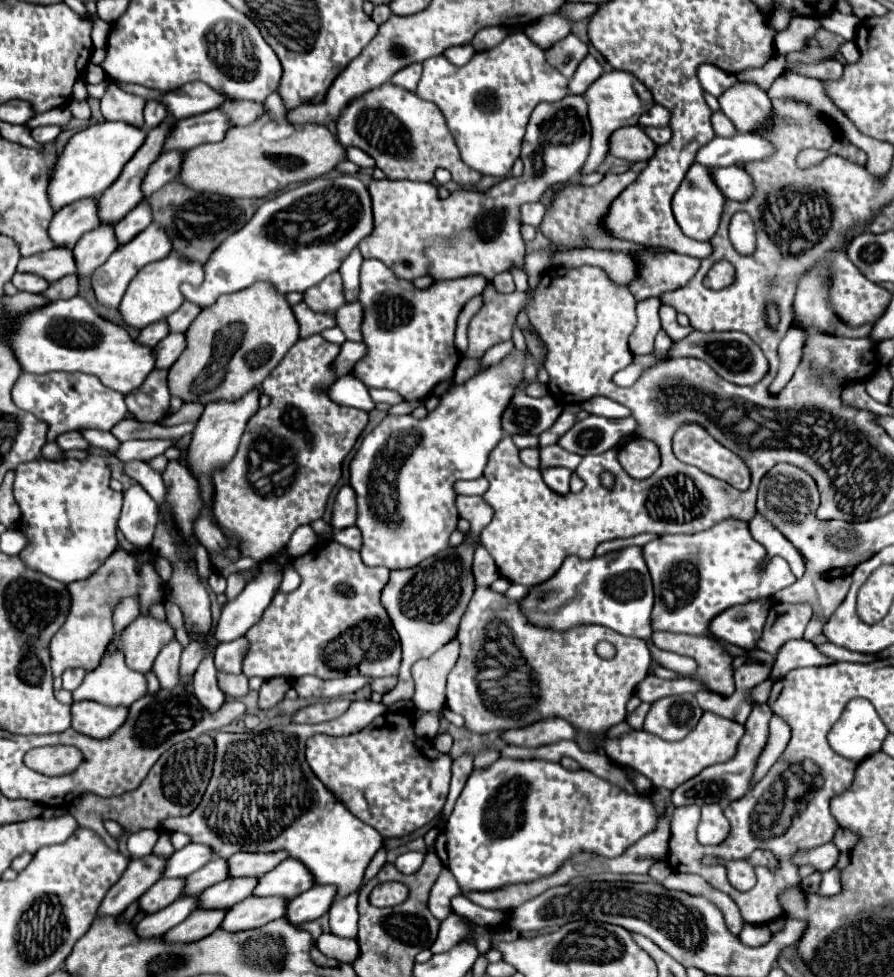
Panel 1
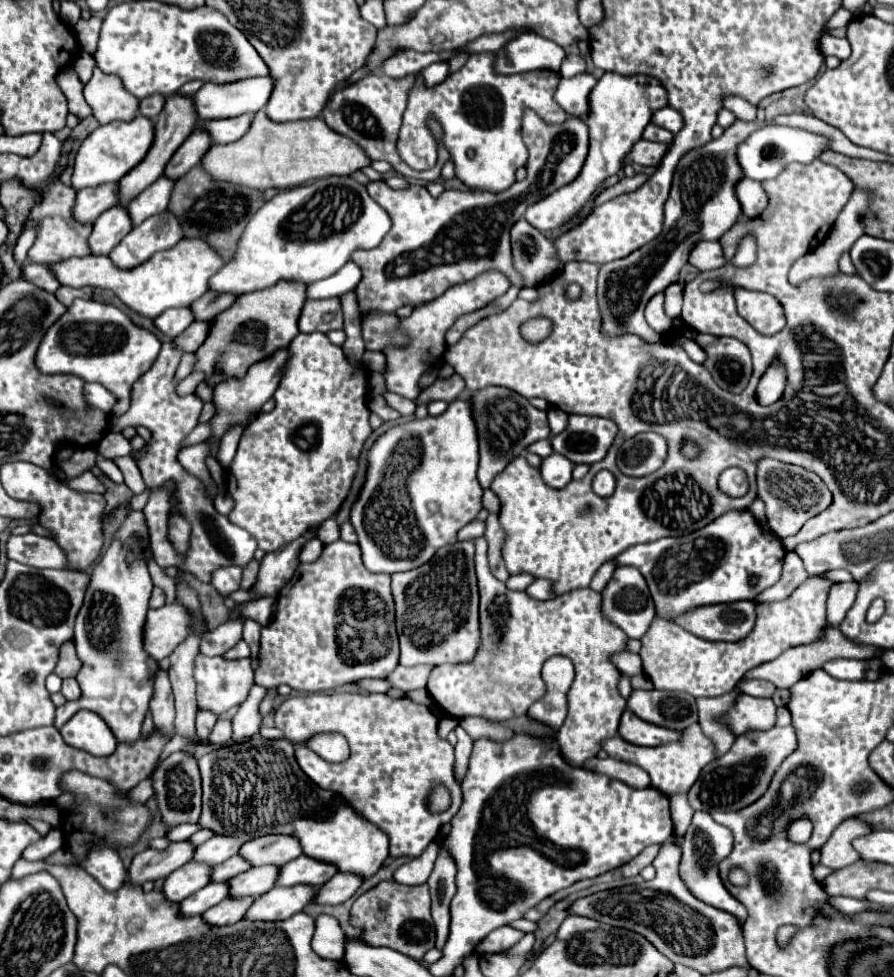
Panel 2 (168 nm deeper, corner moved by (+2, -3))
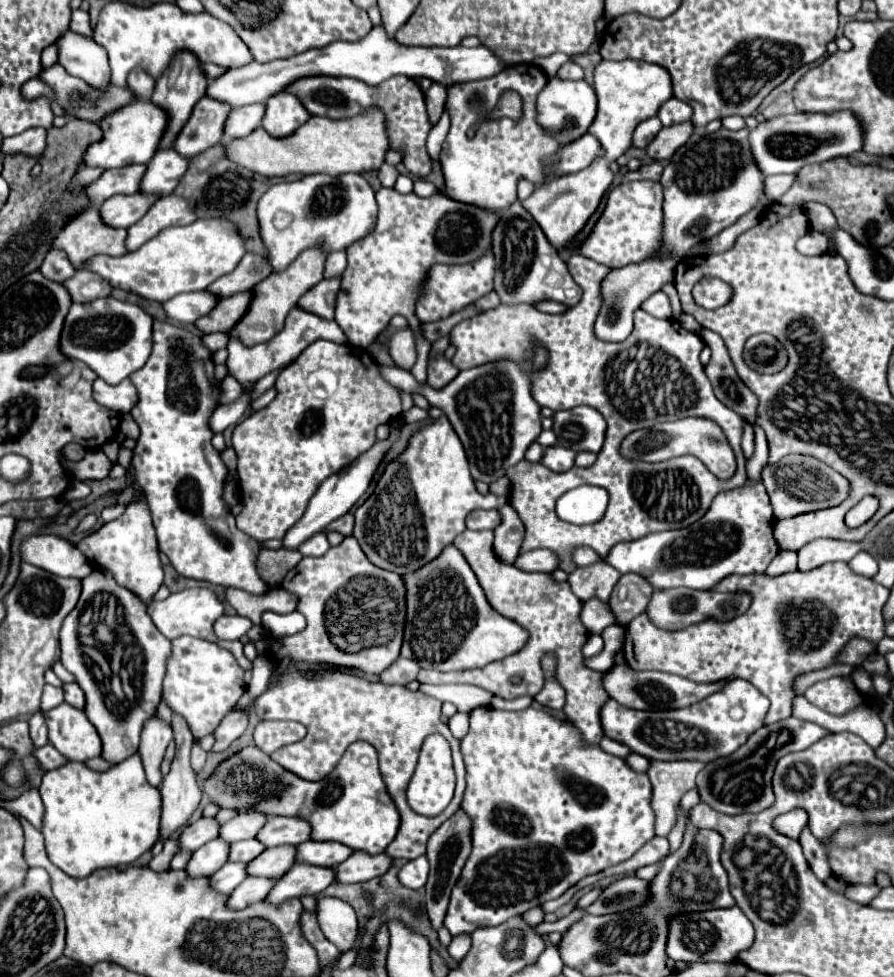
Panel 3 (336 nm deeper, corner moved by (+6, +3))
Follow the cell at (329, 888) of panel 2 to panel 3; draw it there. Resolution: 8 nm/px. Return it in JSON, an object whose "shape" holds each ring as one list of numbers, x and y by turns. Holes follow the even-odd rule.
{"shape":[[355,851,349,859,345,859,341,865,335,867,335,881,337,883,363,883,373,877,383,875,391,867,393,859,385,853,369,855,363,851]]}

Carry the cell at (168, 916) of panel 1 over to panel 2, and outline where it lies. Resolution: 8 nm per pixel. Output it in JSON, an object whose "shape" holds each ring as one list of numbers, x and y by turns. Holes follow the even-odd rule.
{"shape":[[229,881,209,883,207,887,199,889,195,895,189,895,187,899,183,899,181,911,183,915,201,915,227,897,229,897]]}

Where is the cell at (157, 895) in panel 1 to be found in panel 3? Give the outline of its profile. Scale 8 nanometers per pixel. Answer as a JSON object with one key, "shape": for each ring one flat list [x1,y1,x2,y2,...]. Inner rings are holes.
{"shape":[[213,839,209,841,207,845,199,847,187,867,185,867,185,873,189,877,211,877,219,867,225,865,227,861,227,851,229,851,229,845,221,839]]}

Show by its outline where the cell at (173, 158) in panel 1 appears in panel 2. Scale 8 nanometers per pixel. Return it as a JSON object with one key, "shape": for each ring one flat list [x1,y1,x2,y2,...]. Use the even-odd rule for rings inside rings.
{"shape":[[195,129,189,139,183,141,183,145,175,151,171,161,165,167,165,175,171,179,183,177,191,167,201,163,201,157,209,151,211,137,205,129]]}

